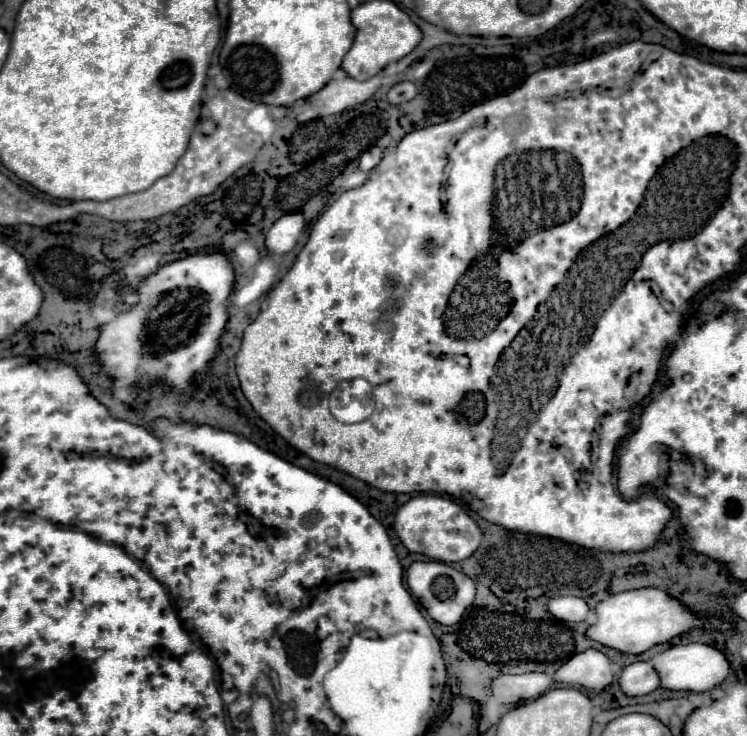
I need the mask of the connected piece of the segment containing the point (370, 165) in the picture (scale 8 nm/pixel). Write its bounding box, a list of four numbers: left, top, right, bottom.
[360,147,382,171]

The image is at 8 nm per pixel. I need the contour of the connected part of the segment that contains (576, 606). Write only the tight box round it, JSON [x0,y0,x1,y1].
[548,597,588,621]

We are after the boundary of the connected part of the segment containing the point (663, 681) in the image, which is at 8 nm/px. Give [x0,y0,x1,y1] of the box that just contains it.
[650,643,730,691]

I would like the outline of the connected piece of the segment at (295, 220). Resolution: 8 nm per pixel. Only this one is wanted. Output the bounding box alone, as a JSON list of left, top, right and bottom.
[264,213,304,255]

